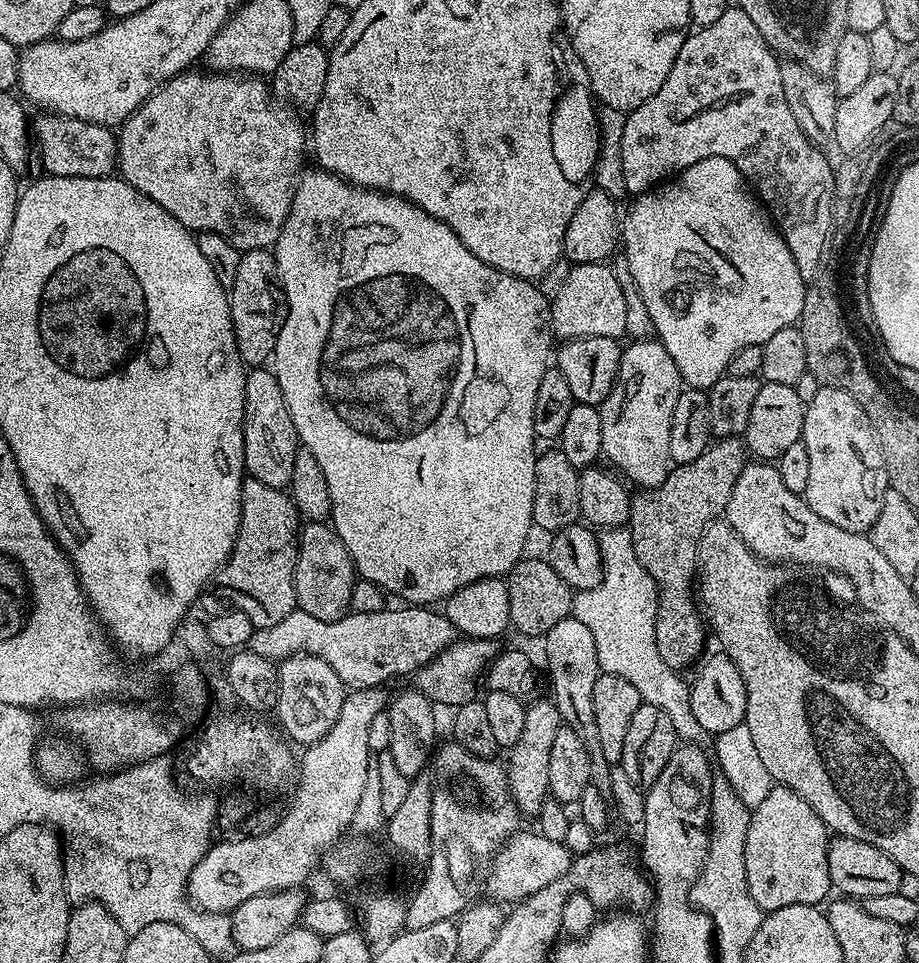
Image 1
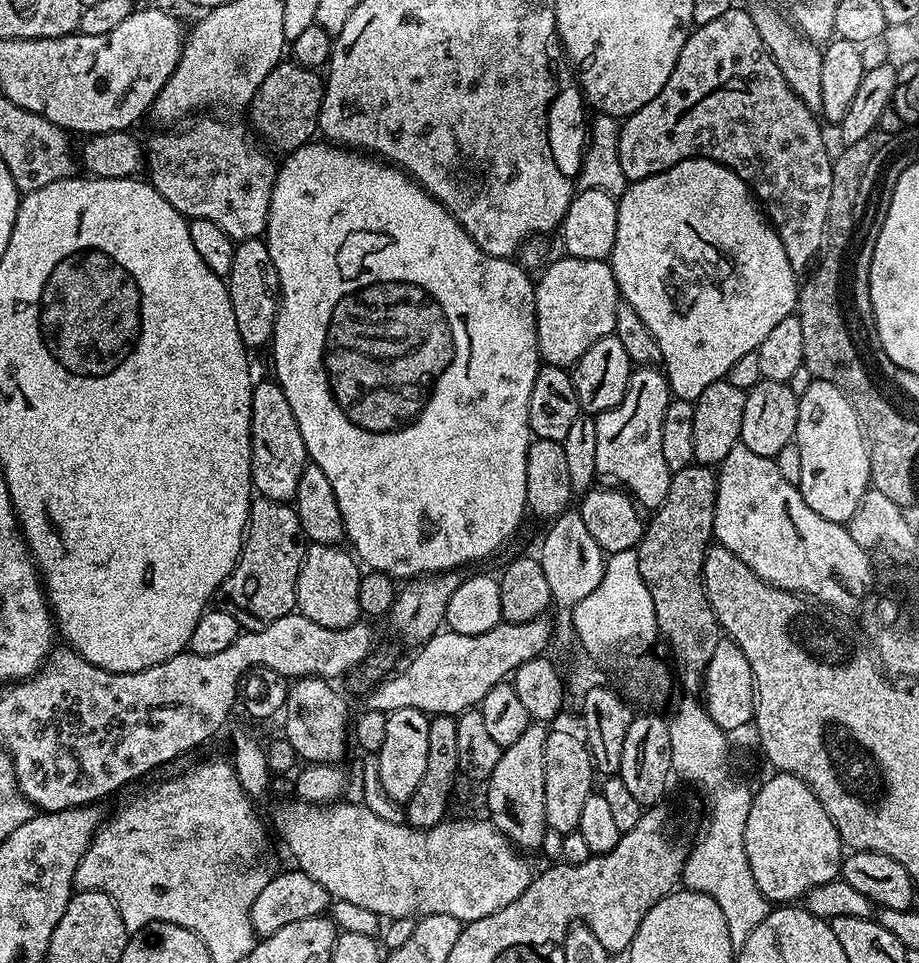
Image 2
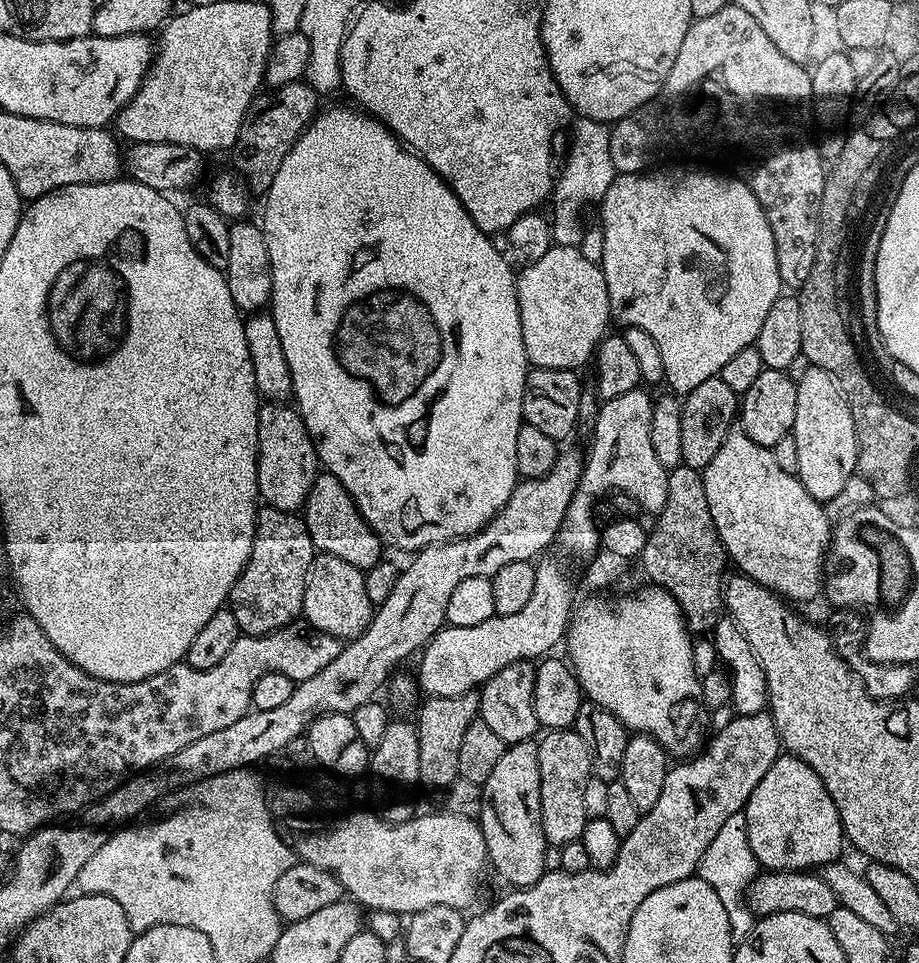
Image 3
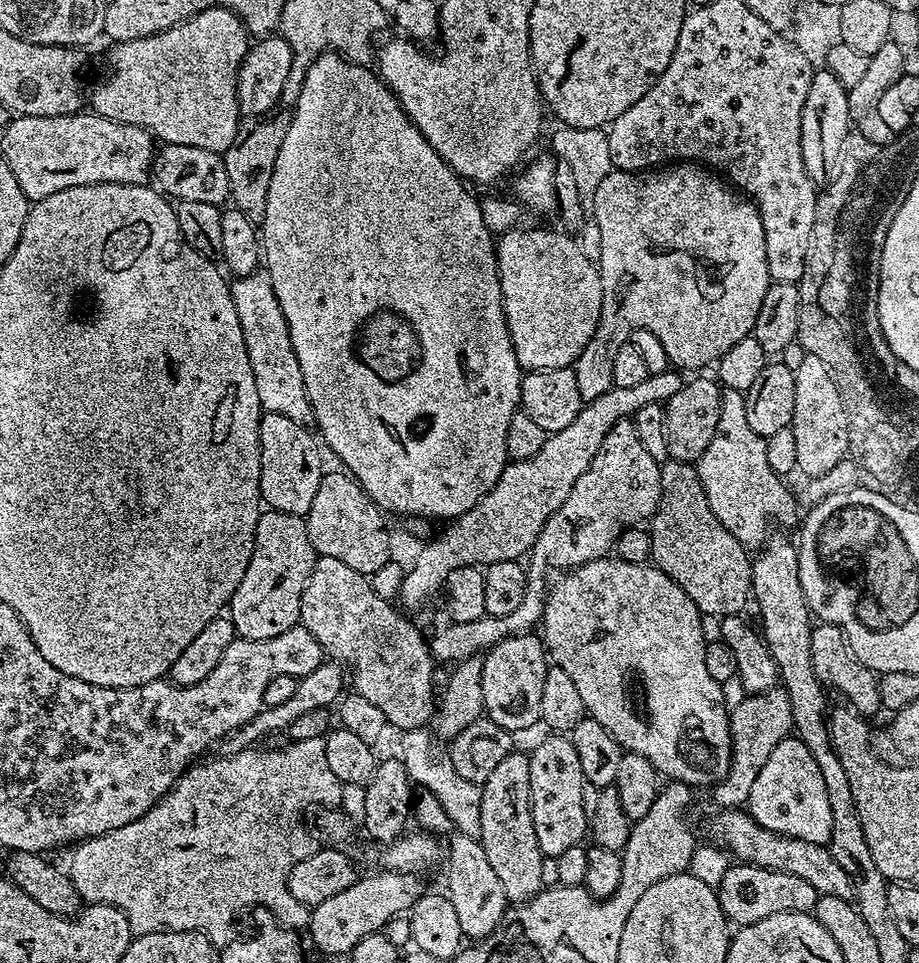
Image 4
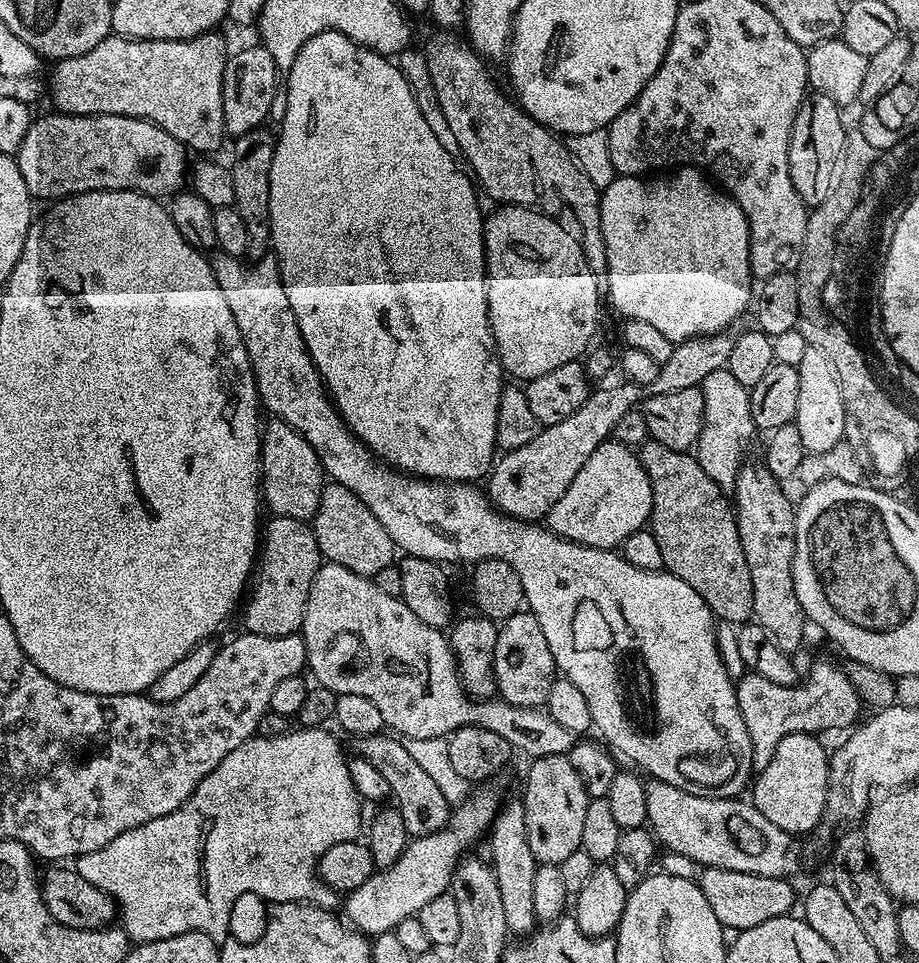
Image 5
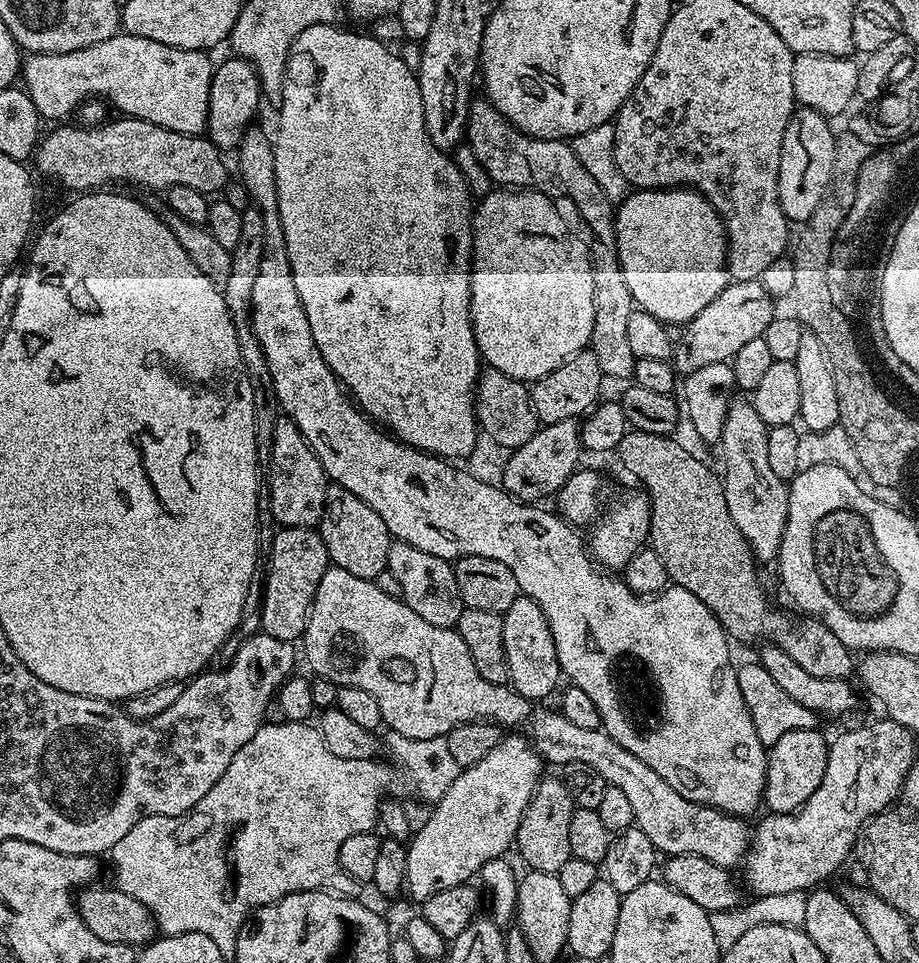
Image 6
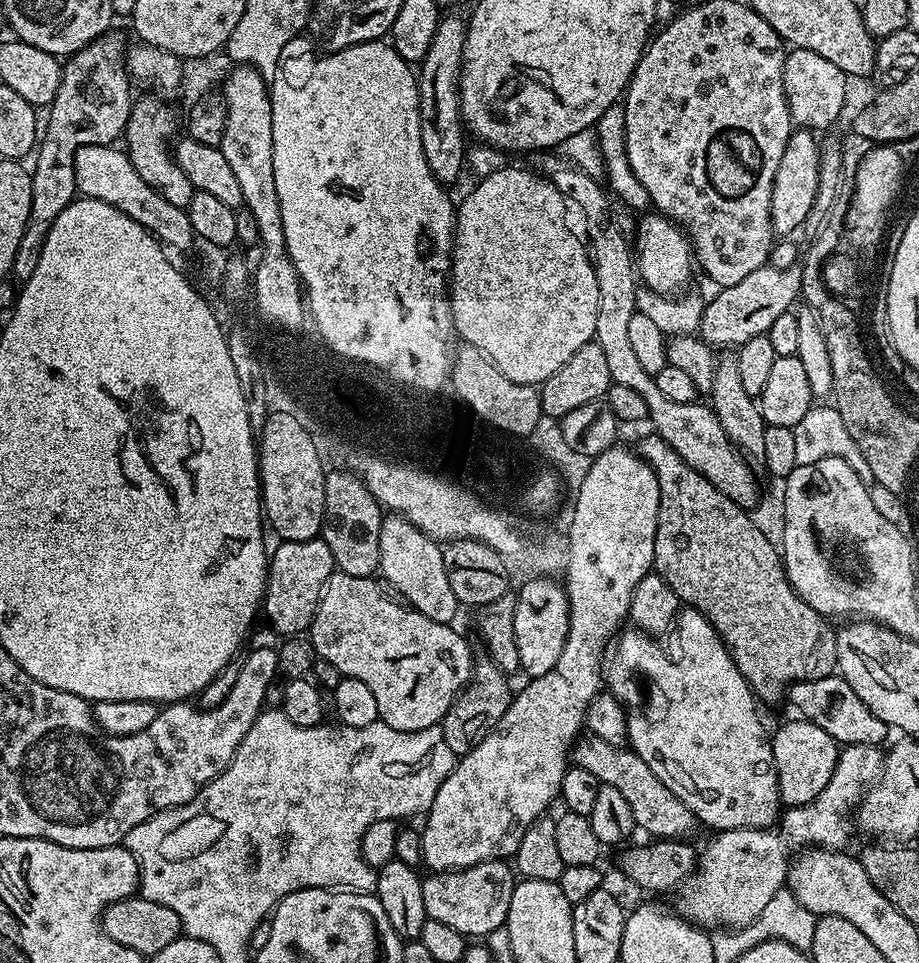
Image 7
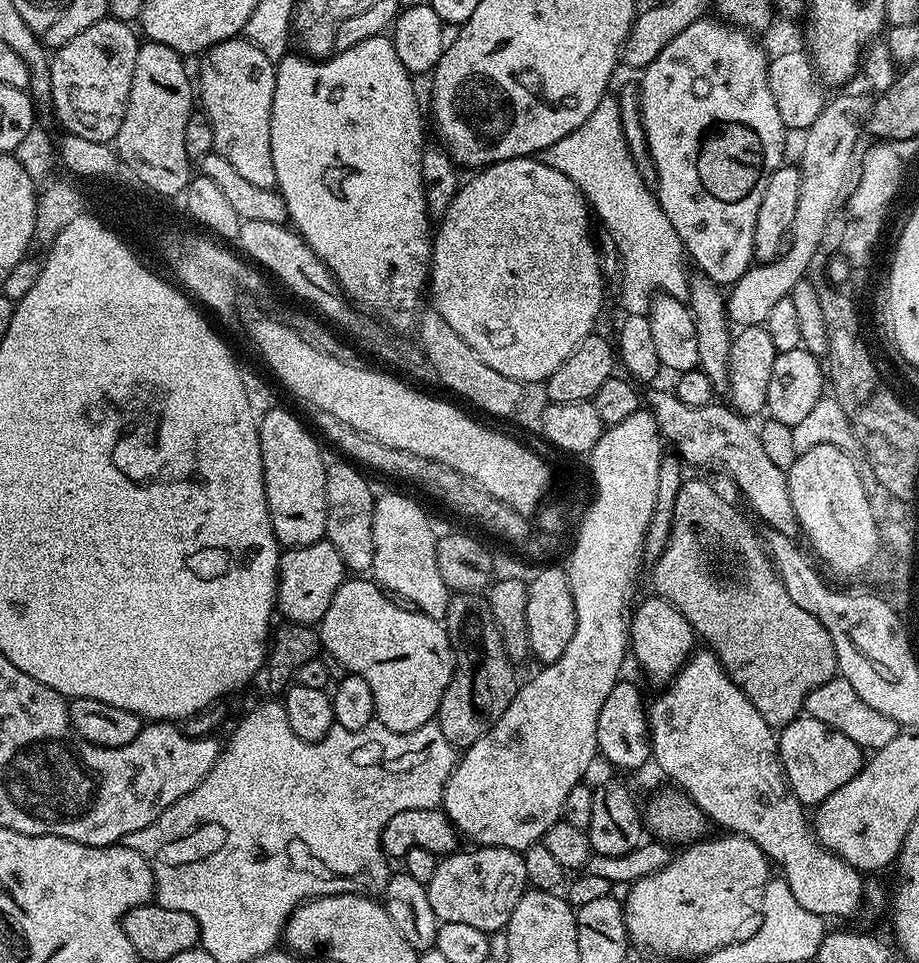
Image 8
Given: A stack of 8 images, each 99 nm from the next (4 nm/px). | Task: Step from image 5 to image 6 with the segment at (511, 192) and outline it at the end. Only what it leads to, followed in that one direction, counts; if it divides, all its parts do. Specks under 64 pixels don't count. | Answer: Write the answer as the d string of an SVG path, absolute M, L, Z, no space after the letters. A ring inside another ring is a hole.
M487 98L473 99L468 107L468 130L466 144L472 147L472 156L480 163L480 168L493 180L493 185L503 186L508 190L528 190L534 185L535 191L551 194L553 197L565 196L572 200L574 207L580 211L582 219L588 223L592 231L592 244L590 243L590 255L592 257L592 273L594 274L594 330L592 331L592 343L590 351L594 358L598 358L598 366L602 366L602 374L609 381L624 380L633 375L636 370L636 355L630 350L628 341L628 320L634 311L630 286L626 286L626 274L622 274L622 266L618 258L618 242L616 241L616 214L613 201L602 194L598 182L590 178L590 174L582 167L582 162L574 154L571 143L563 140L535 140L525 132L520 132L502 115Z

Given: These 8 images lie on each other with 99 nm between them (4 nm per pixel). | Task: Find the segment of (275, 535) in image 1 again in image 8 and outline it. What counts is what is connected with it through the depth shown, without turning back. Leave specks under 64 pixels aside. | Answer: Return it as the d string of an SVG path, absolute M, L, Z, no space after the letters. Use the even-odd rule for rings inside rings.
M327 538L301 548L284 548L280 554L280 569L276 579L276 607L285 621L294 624L319 625L321 618L330 610L338 586L346 579L346 569L338 550Z

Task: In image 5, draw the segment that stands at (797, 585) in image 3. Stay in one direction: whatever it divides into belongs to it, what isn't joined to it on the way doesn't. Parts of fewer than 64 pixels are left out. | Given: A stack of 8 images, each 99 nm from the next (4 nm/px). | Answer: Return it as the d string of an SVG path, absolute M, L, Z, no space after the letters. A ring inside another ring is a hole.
M727 366L714 370L714 374L706 374L706 378L700 384L699 390L704 399L704 421L702 422L700 437L696 439L694 445L694 455L696 461L702 466L702 470L706 470L706 474L710 474L710 478L716 484L731 486L736 483L738 470L746 459L744 451L747 450L752 435L757 435L758 432L754 418L750 414L750 392L749 389L742 386L742 382L735 380L734 374L730 374Z

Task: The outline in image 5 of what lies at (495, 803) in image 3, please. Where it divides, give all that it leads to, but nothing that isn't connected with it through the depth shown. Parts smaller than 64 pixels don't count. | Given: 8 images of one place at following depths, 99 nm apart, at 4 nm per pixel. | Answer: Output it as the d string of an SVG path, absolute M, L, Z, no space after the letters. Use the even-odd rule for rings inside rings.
M505 799L501 803L500 811L496 813L490 829L490 839L486 845L492 851L490 867L498 882L498 894L502 894L502 910L506 914L506 926L513 937L515 935L516 938L523 937L525 934L531 933L538 924L534 910L534 878L538 865L534 854L530 854L530 844L526 842L526 814L524 813L523 799Z

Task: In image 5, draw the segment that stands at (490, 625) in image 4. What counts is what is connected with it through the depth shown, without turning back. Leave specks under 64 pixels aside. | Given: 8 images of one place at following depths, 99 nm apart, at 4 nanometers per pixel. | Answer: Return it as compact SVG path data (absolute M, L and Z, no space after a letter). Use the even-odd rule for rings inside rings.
M609 438L586 458L586 466L578 470L574 482L570 482L570 490L562 494L558 502L548 512L546 527L549 532L575 544L591 548L611 548L623 545L627 536L641 531L649 523L652 514L652 487L650 478L642 466L639 455L629 445L620 443L615 438Z

